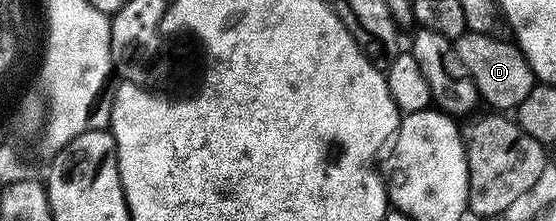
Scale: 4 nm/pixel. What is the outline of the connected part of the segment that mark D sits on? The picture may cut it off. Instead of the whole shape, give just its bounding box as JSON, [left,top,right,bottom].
[453,32,537,110]

